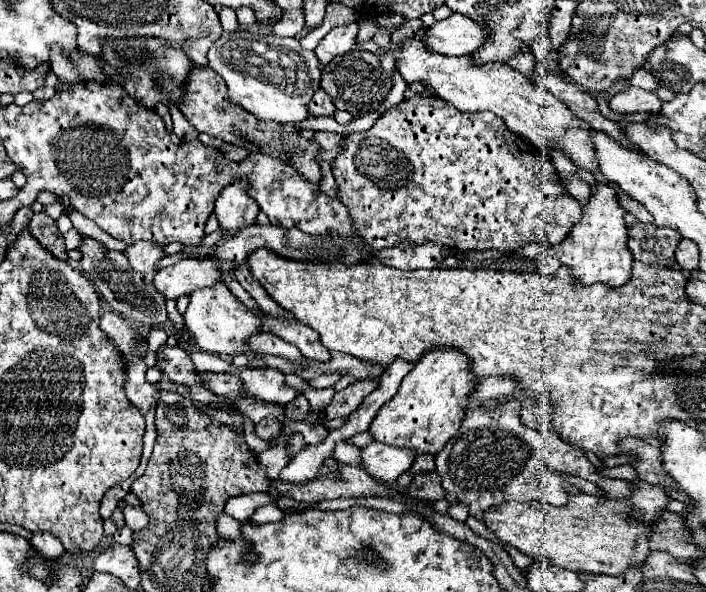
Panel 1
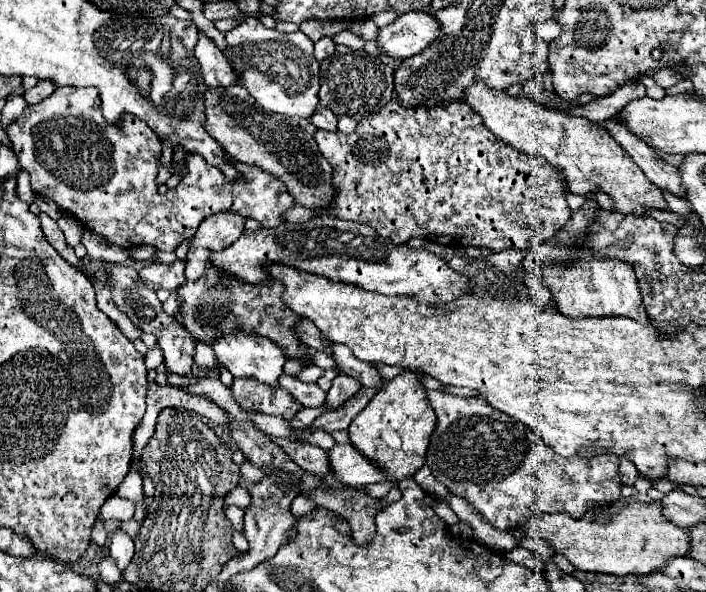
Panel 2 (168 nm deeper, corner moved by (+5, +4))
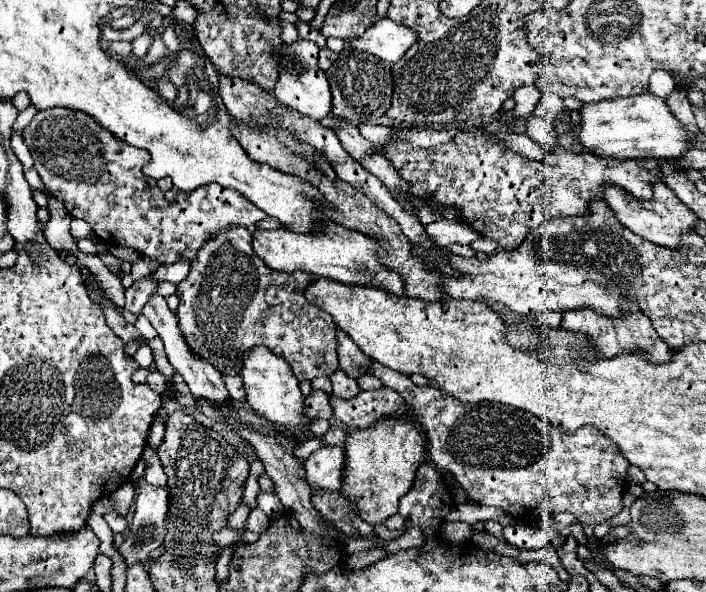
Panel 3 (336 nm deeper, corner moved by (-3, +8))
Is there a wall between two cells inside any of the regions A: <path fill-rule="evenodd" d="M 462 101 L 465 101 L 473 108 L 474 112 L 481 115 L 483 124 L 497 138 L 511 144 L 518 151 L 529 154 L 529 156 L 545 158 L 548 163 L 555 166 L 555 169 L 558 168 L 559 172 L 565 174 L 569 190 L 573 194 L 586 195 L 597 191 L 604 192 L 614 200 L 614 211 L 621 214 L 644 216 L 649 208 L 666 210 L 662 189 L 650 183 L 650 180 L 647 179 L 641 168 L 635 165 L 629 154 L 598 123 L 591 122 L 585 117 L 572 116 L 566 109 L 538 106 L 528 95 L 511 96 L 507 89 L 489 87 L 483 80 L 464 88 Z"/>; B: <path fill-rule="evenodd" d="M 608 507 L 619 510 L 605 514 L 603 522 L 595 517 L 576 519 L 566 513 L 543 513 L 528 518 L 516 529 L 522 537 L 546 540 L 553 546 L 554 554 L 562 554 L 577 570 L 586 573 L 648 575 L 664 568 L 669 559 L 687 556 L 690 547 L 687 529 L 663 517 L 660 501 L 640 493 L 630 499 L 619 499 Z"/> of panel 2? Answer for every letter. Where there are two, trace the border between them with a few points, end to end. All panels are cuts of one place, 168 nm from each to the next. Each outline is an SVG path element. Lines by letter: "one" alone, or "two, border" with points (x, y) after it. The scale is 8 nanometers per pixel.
A: one
B: one

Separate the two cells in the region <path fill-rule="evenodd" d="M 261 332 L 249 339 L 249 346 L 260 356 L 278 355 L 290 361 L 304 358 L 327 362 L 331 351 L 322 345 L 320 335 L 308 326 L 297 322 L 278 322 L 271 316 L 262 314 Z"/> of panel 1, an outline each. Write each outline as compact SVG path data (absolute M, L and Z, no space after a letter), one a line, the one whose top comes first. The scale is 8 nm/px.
M262 314L261 321L261 332L276 334L285 342L294 344L305 358L320 362L331 360L331 351L322 345L320 335L312 328L297 321L278 322L277 319L265 314Z
M270 332L255 334L249 339L249 346L255 354L260 356L274 354L289 358L290 361L300 361L305 358L294 344L285 342L282 338L276 336L276 334Z

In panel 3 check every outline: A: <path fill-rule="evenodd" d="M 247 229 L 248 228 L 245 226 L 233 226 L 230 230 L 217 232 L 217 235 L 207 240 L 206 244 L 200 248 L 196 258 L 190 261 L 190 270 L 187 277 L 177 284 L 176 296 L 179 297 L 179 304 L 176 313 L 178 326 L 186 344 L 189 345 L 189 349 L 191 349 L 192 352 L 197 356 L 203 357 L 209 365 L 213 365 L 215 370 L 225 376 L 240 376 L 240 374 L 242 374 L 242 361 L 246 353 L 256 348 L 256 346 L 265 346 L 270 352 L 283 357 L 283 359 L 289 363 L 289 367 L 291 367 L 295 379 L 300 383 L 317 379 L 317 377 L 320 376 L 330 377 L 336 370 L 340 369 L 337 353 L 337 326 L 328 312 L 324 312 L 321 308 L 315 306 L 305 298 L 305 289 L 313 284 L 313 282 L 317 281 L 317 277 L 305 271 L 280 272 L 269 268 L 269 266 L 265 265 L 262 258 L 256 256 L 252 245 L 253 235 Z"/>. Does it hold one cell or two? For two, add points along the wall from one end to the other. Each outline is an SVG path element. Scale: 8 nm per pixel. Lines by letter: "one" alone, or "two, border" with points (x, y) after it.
A: one

